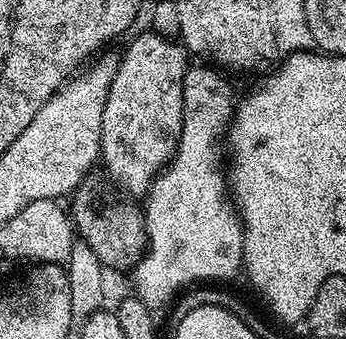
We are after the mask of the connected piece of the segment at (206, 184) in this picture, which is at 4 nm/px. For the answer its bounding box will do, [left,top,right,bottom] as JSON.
[130,66,244,310]

